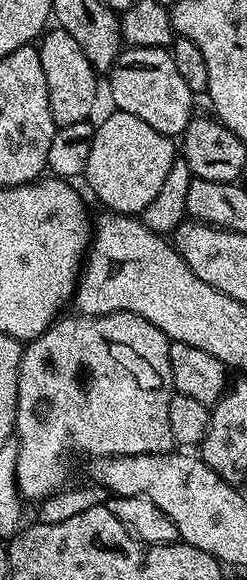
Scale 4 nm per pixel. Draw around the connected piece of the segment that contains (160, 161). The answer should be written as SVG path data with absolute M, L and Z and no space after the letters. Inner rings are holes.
M110 111L102 122L97 122L84 181L90 184L99 203L107 205L109 212L141 215L144 207L156 199L175 160L176 145L171 138L148 127L148 123L136 119L136 115Z

